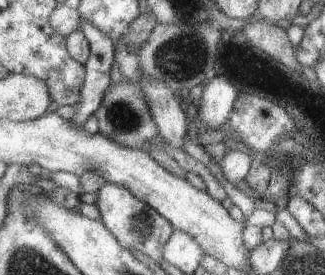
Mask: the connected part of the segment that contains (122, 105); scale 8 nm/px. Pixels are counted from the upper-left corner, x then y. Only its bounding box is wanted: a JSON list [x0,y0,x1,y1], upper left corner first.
[95,81,186,179]

